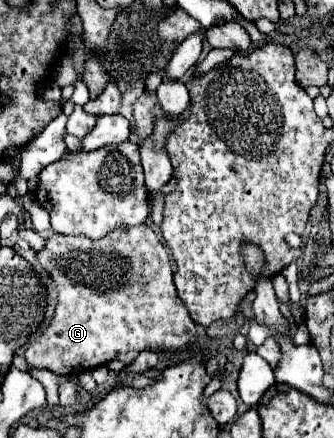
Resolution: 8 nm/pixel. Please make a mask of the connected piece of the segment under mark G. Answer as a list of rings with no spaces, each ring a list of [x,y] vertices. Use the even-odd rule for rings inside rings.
[[[149,225],[119,229],[105,235],[103,239],[71,235],[67,237],[53,233],[47,239],[45,247],[37,253],[37,259],[55,281],[57,305],[47,329],[25,351],[29,367],[45,367],[55,373],[65,373],[73,377],[81,371],[105,365],[113,359],[131,365],[145,349],[151,349],[155,353],[173,353],[193,341],[195,323],[189,317],[187,307],[177,297],[169,251]]]

